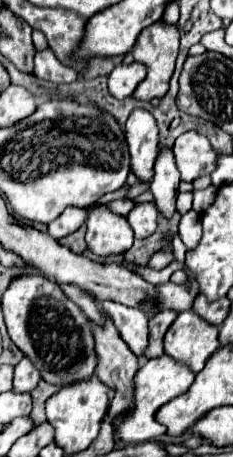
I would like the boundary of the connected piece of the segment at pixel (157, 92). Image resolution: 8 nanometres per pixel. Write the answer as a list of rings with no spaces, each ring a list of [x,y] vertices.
[[[162,21],[146,27],[134,45],[134,59],[146,65],[146,79],[132,93],[138,101],[162,99],[168,91],[170,77],[178,55],[180,33],[176,25],[164,25]]]

